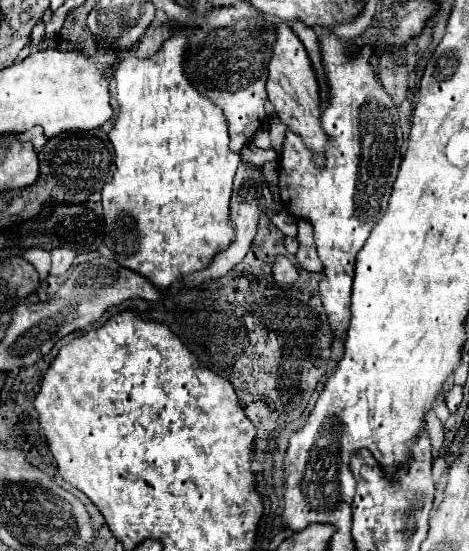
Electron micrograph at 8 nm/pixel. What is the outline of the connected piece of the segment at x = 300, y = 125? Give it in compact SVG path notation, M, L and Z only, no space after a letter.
M286 22L276 24L276 42L272 60L268 66L268 82L266 82L268 100L274 106L274 112L280 116L280 120L288 126L288 130L300 134L316 154L324 154L326 136L320 130L320 96L318 96L318 82L310 64L310 58L298 40L298 36L290 30Z

